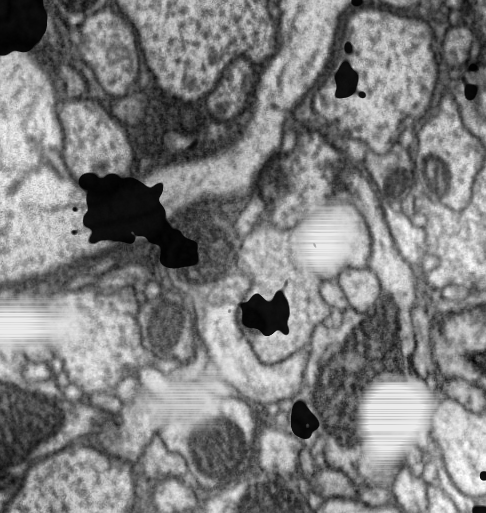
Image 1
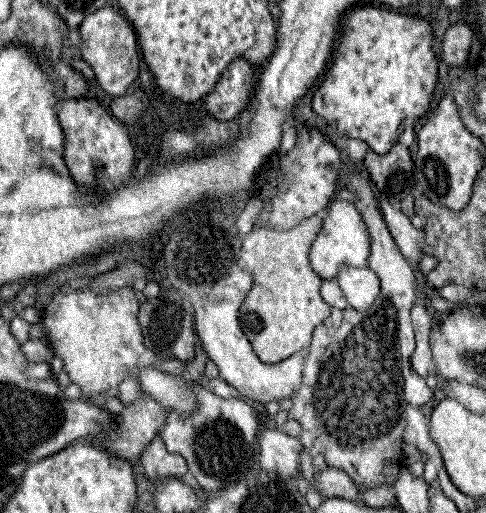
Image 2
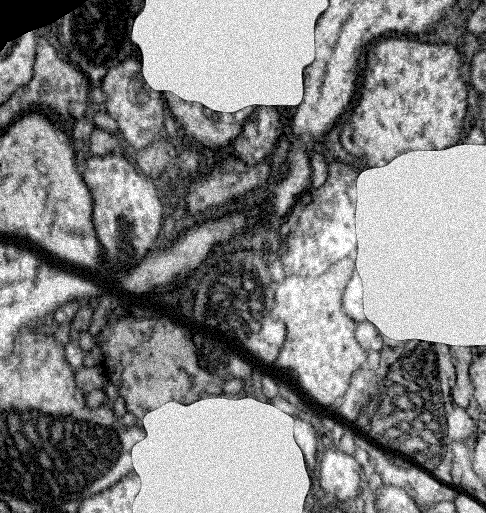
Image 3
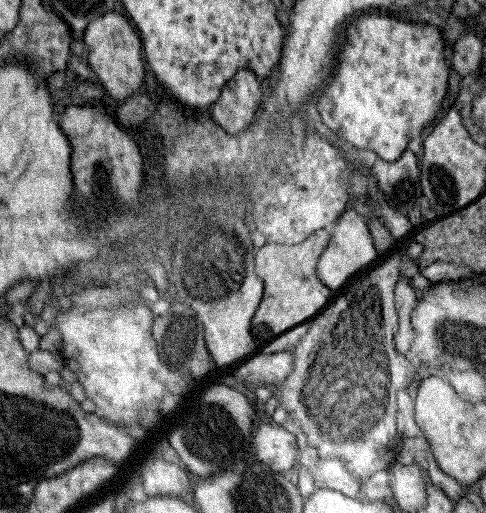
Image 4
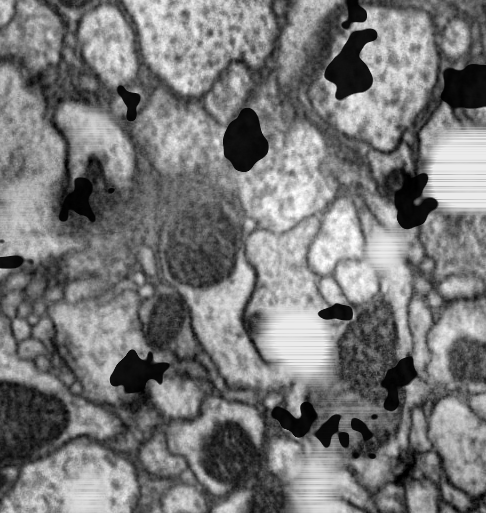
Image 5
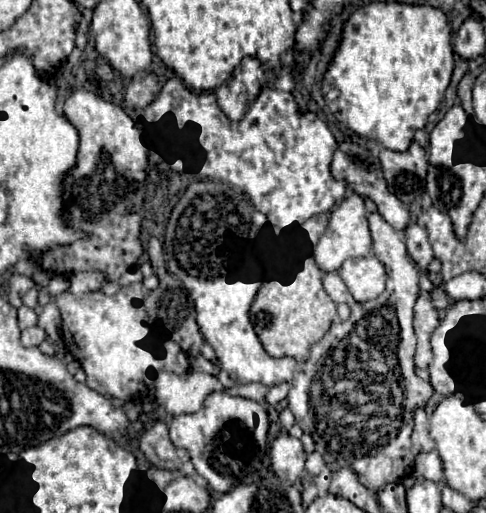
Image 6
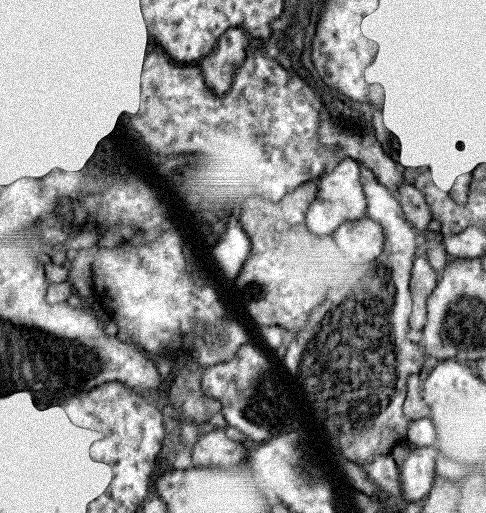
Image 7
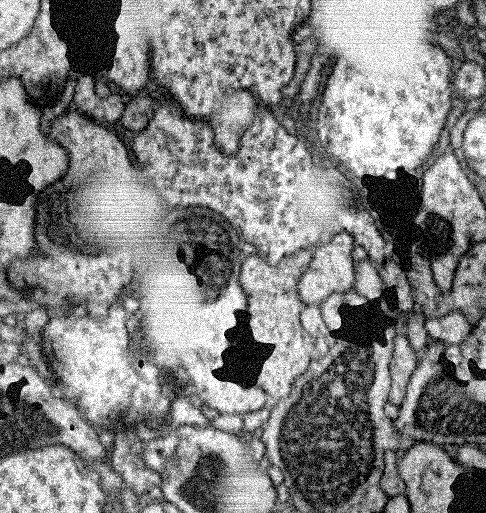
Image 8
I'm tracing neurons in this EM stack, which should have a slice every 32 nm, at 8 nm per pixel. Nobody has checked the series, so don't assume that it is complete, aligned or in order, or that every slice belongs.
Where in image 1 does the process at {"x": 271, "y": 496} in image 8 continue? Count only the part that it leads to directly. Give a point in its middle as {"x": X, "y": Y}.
{"x": 279, "y": 451}

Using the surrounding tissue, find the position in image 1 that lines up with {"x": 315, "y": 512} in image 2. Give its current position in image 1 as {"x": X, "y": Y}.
{"x": 315, "y": 512}

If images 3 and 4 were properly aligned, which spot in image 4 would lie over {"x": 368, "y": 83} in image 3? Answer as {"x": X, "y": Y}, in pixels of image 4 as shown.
{"x": 348, "y": 59}

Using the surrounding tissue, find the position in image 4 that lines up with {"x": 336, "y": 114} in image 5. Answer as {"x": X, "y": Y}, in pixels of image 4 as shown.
{"x": 345, "y": 126}

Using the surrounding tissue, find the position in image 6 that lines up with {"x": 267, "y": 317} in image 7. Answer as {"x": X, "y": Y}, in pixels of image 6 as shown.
{"x": 277, "y": 346}

